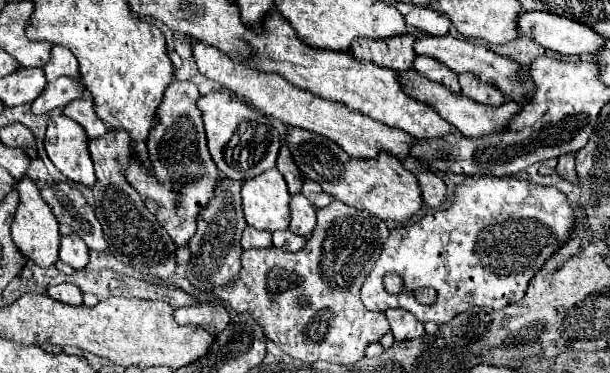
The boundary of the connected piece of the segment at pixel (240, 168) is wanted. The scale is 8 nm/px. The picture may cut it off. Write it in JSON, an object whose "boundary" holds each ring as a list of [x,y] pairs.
{"boundary":[[[210,92],[198,100],[198,108],[204,116],[204,128],[208,138],[208,150],[218,170],[232,180],[250,180],[276,166],[276,156],[282,146],[282,136],[274,128],[268,116],[246,106],[238,96],[230,92]]]}

